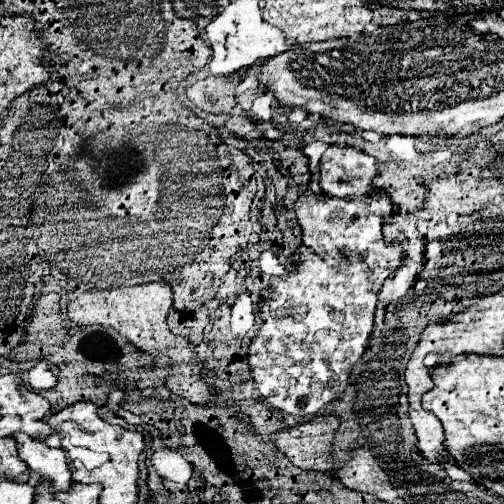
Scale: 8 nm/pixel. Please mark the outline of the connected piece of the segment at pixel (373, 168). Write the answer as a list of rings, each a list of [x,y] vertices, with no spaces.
[[[330,146],[320,160],[320,184],[328,196],[362,196],[378,190],[376,158],[350,146]]]

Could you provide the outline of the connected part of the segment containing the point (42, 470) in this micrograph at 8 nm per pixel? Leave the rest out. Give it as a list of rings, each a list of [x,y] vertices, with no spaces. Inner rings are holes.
[[[12,434],[18,446],[20,458],[28,464],[30,472],[38,480],[50,480],[54,490],[68,490],[72,484],[70,470],[66,464],[66,452],[48,448],[42,440],[36,440],[28,434]]]

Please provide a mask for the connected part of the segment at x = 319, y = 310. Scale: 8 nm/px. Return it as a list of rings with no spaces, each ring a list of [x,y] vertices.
[[[300,246],[292,254],[296,270],[286,278],[270,280],[260,290],[262,326],[248,346],[248,364],[252,378],[266,402],[288,414],[310,416],[336,400],[348,384],[350,370],[362,358],[368,346],[378,296],[376,292],[372,292],[372,284],[366,276],[362,258],[358,254],[352,254],[352,250],[344,250],[344,256],[348,258],[350,266],[344,270],[334,270],[324,262],[324,258],[320,258],[306,246]]]

